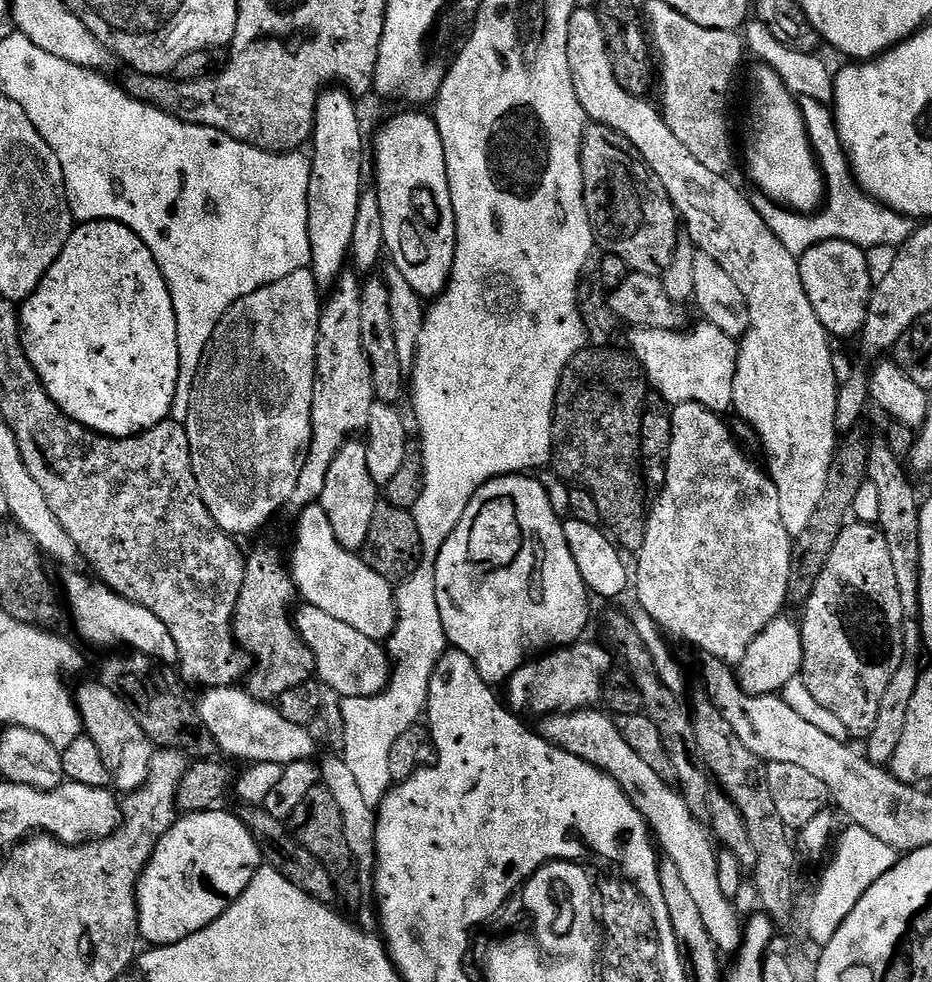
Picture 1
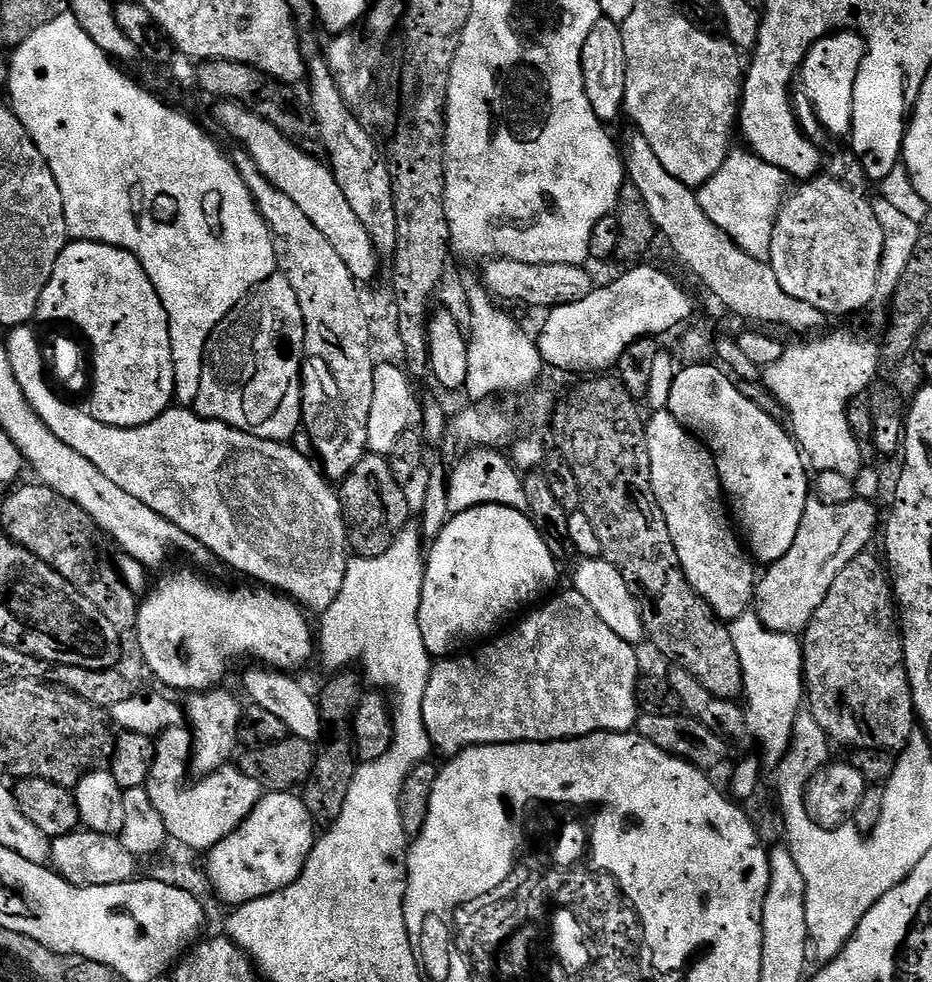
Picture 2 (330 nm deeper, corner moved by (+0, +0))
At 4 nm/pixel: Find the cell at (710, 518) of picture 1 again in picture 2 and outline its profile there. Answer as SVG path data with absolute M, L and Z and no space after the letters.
M666 410L652 412L646 427L654 498L666 518L666 526L670 526L670 538L682 570L690 586L721 620L737 620L753 607L758 568L730 519L712 449L686 431L678 418Z

